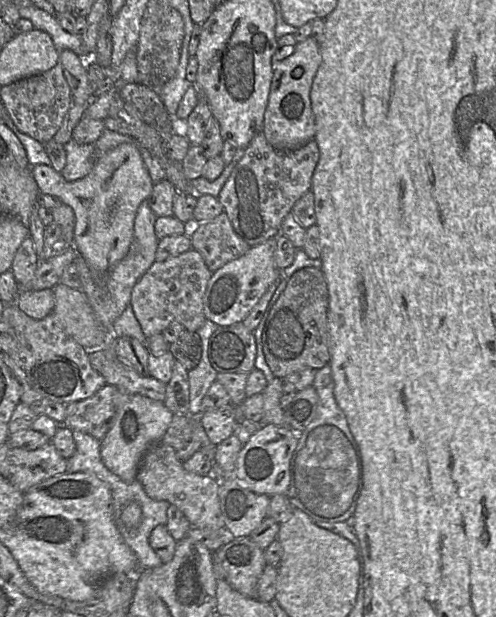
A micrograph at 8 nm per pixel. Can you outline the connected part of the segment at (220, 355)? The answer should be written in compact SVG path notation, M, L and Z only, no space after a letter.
M242 322L219 326L208 342L208 359L217 373L249 374L255 368L256 341Z

